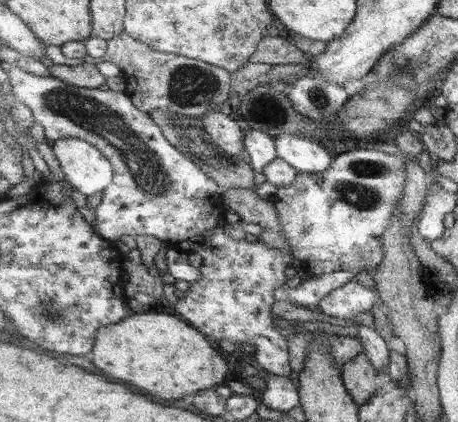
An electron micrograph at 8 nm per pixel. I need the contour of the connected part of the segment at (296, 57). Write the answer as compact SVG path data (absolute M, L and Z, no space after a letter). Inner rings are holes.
M267 35L257 45L257 51L253 53L249 62L269 65L287 65L287 63L309 65L312 61L308 54L296 47L292 41L279 36Z

